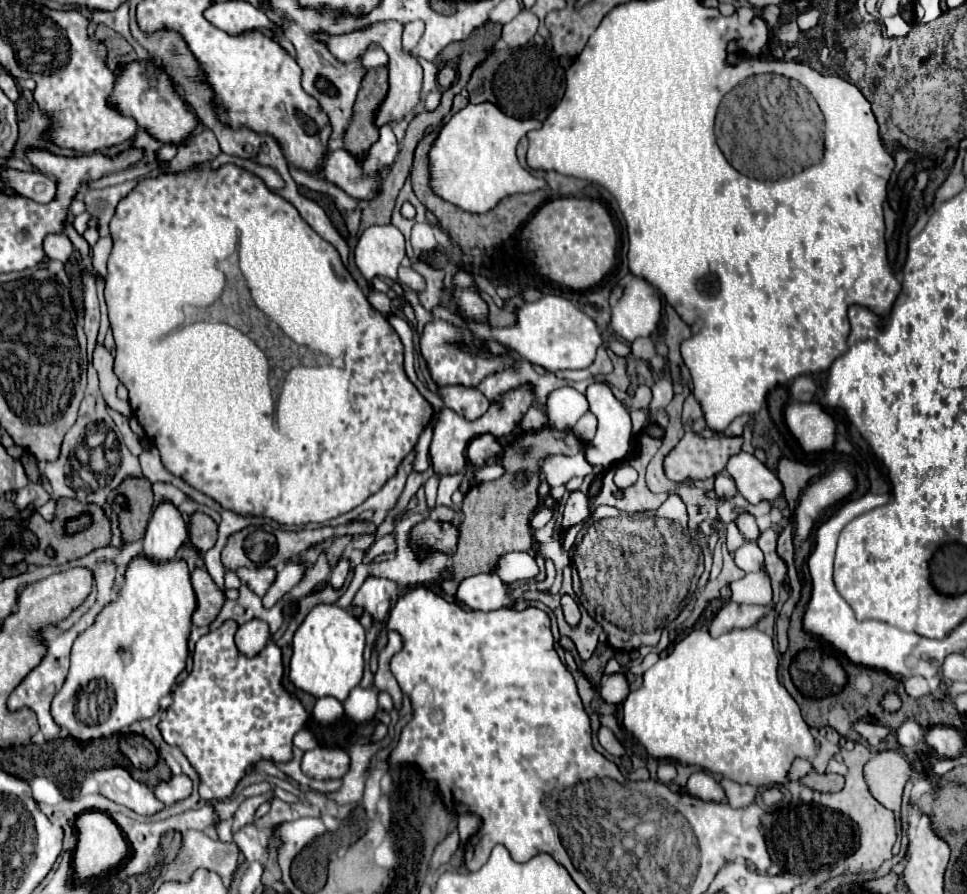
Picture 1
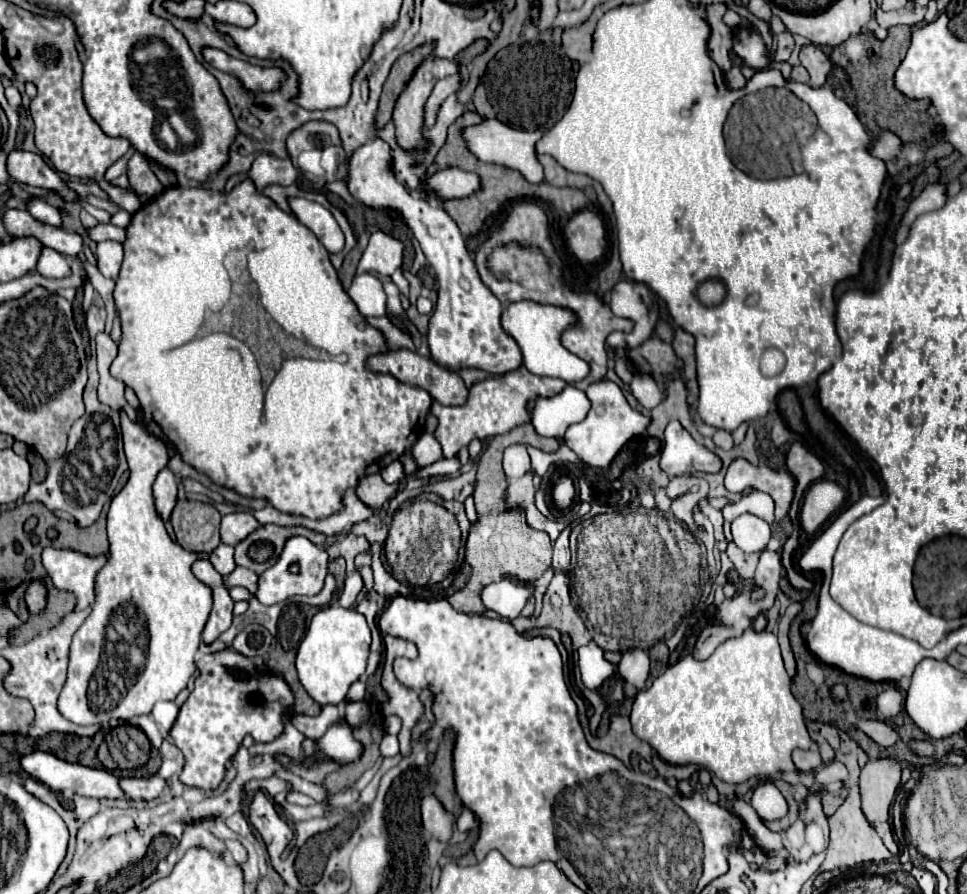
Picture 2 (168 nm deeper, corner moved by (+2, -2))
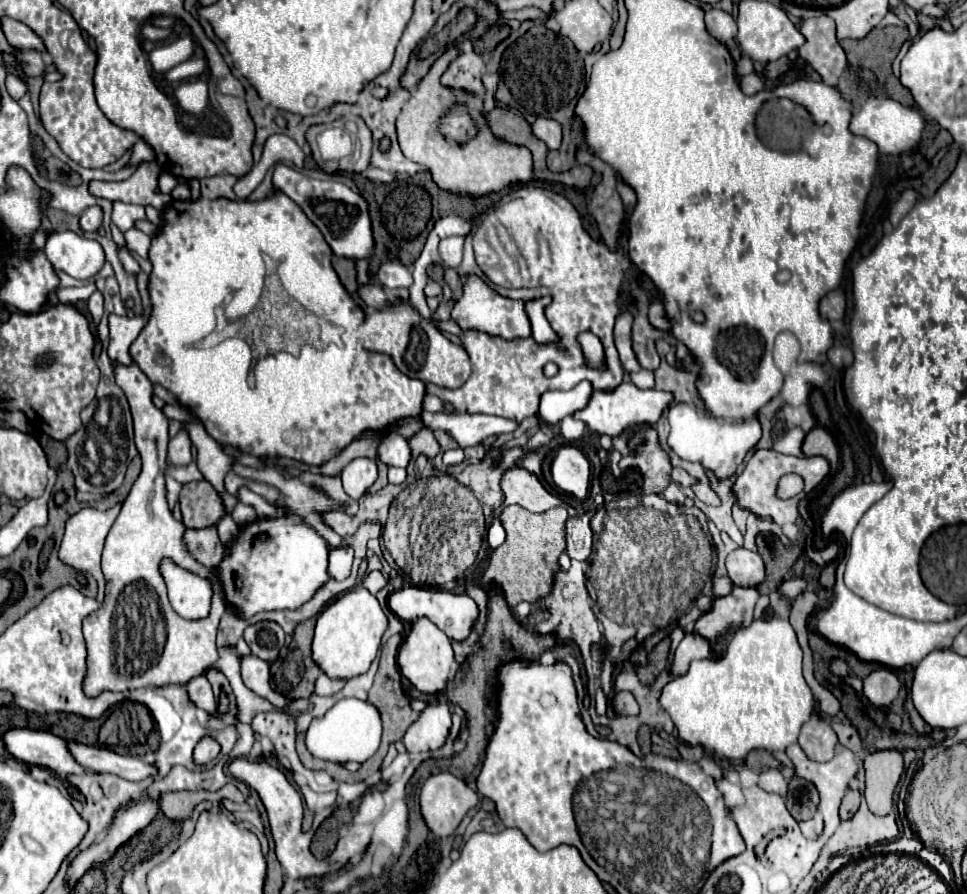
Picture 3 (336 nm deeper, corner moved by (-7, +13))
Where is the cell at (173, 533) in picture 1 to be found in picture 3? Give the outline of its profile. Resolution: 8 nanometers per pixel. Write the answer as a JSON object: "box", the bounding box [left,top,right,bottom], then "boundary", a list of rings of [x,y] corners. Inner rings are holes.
{"box":[168,427,192,465],"boundary":[[[182,427],[178,431],[176,437],[170,439],[168,443],[168,461],[174,463],[174,465],[188,465],[192,461],[192,455],[190,455],[190,437],[188,437],[188,431]]]}

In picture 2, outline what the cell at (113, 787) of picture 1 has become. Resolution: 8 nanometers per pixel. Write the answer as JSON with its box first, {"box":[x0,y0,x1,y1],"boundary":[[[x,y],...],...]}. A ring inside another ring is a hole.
{"box":[21,752,127,798],"boundary":[[[33,752],[29,756],[21,758],[21,766],[23,770],[27,770],[35,780],[47,784],[51,790],[55,792],[63,792],[63,790],[75,790],[81,796],[91,796],[91,798],[127,798],[125,792],[119,786],[119,778],[113,776],[107,770],[97,770],[97,768],[89,768],[89,766],[81,766],[81,764],[69,764],[65,760],[55,758],[49,752]]]}

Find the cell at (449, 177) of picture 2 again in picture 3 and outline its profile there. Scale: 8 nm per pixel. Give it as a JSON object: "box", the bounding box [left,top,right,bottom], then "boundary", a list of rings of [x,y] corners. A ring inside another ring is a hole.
{"box":[396,49,532,197],"boundary":[[[448,49],[428,71],[428,75],[420,81],[418,89],[412,93],[410,101],[404,105],[398,121],[396,121],[396,131],[398,131],[398,143],[402,153],[428,167],[434,181],[438,183],[440,189],[446,189],[450,193],[468,193],[472,197],[486,195],[492,191],[500,191],[506,185],[512,183],[528,183],[532,179],[532,153],[524,145],[512,145],[502,139],[496,139],[494,133],[482,125],[478,131],[478,137],[470,141],[464,147],[454,145],[452,141],[444,139],[436,125],[440,121],[440,115],[448,111],[448,107],[456,101],[464,101],[466,93],[448,89],[440,83],[440,75],[448,69],[450,61],[460,55],[460,49]]]}

